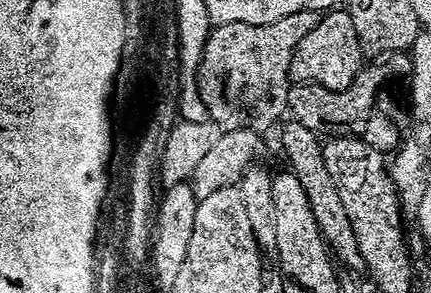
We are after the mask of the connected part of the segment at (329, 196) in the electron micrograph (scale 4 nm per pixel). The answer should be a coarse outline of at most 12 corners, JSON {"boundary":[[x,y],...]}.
{"boundary":[[295,119],[280,145],[335,260],[365,260],[318,135]]}

